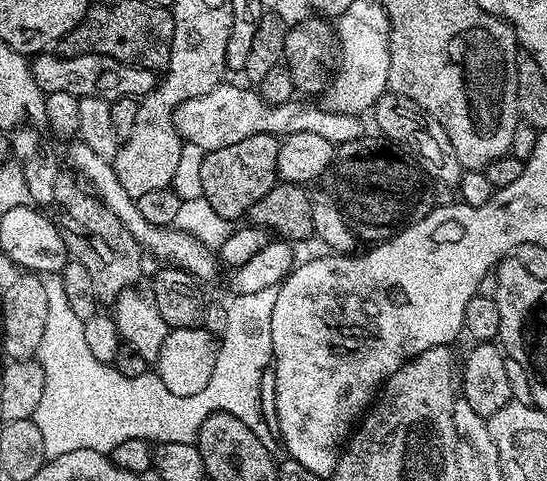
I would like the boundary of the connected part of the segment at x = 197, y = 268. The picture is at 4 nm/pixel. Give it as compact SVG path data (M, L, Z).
M81 141L71 142L69 147L70 163L75 167L73 170L85 180L89 190L102 200L103 205L112 213L116 213L116 217L120 217L120 221L126 226L128 233L132 233L134 240L142 246L143 252L150 254L151 251L156 258L162 259L158 261L186 271L195 280L202 281L202 279L213 277L214 263L216 264L216 255L213 250L203 245L196 237L178 231L174 226L157 227L156 225L148 225L148 221L144 221L144 217L140 217L140 209L136 200L128 197L128 193L124 193L124 185L120 185L120 179L116 177L114 164L111 160L92 153L92 149L88 149L88 145L84 145Z

